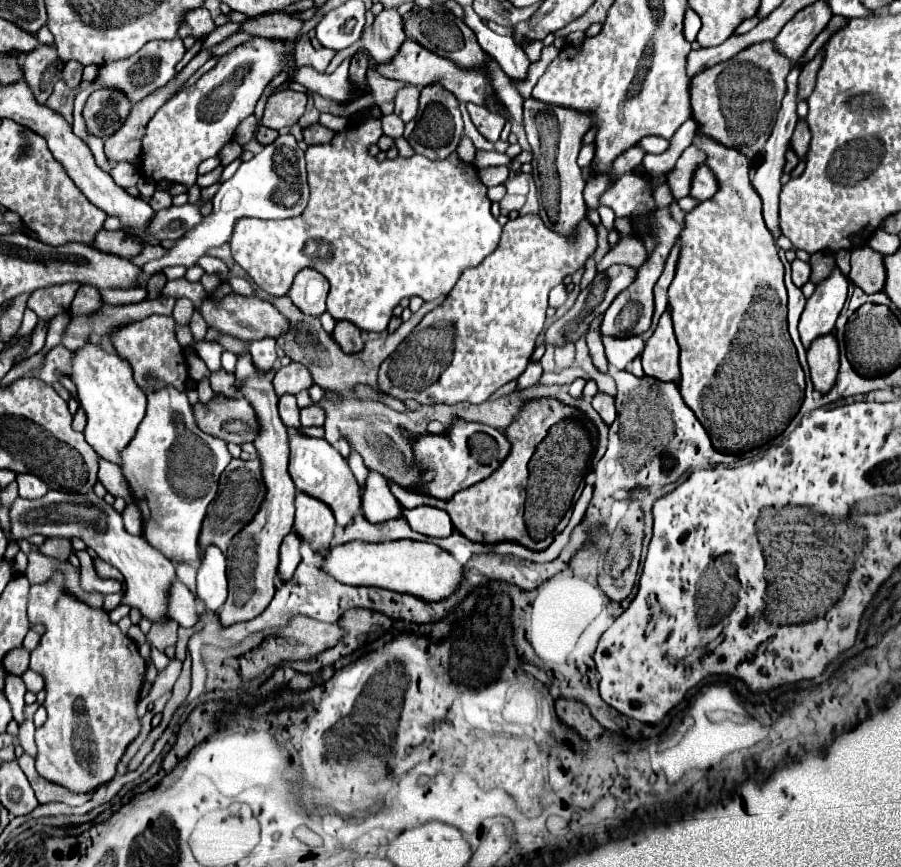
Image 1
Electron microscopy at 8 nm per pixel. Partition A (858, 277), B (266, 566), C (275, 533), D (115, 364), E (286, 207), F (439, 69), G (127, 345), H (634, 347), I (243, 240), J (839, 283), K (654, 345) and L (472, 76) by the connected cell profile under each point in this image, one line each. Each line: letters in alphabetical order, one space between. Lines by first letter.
A
B C
D
E
F L
G
H
I
J
K

